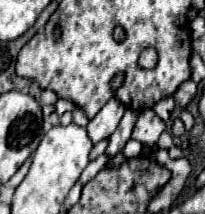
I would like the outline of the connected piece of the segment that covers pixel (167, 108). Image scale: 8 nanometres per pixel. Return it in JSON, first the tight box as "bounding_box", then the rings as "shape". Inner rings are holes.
{"bounding_box":[152,96,176,120],"shape":[[[172,96],[162,98],[160,102],[156,102],[156,106],[152,106],[152,110],[154,110],[162,120],[168,120],[168,118],[172,116],[174,108],[176,108],[176,104],[174,104],[174,98],[172,98]]]}

